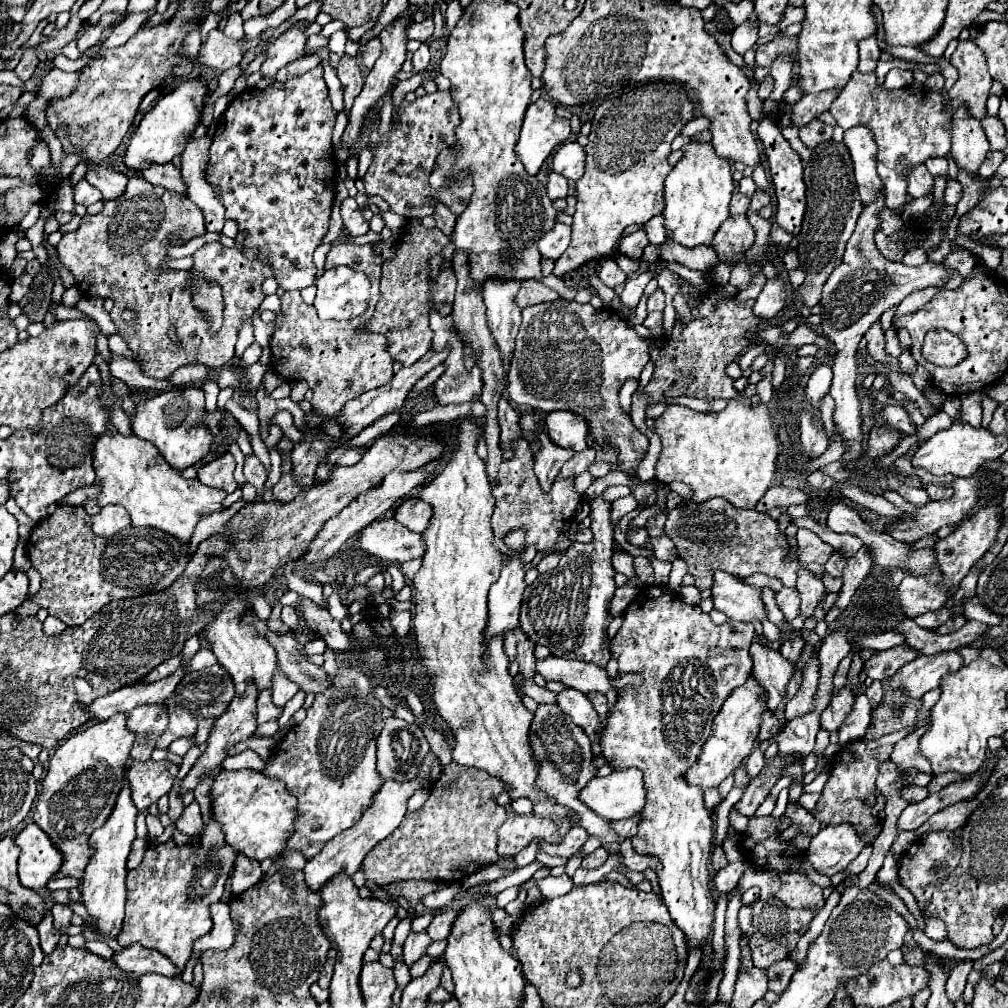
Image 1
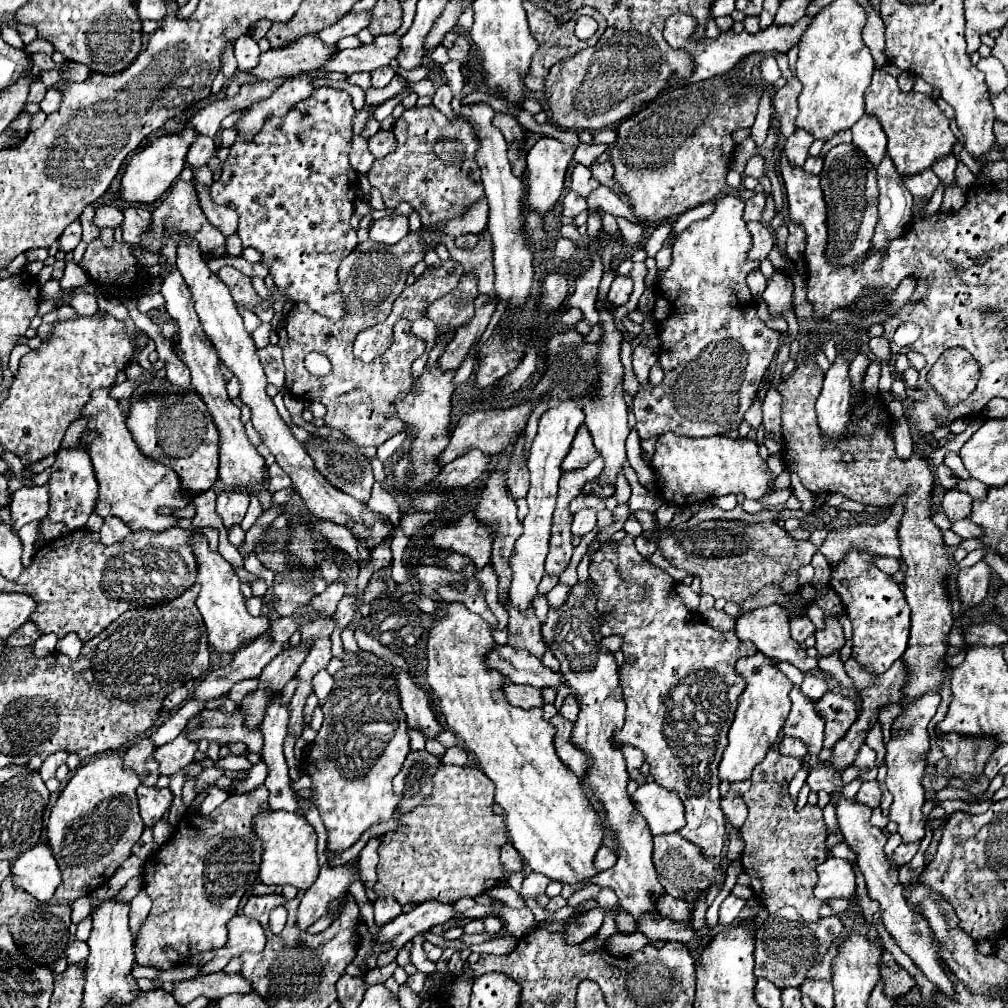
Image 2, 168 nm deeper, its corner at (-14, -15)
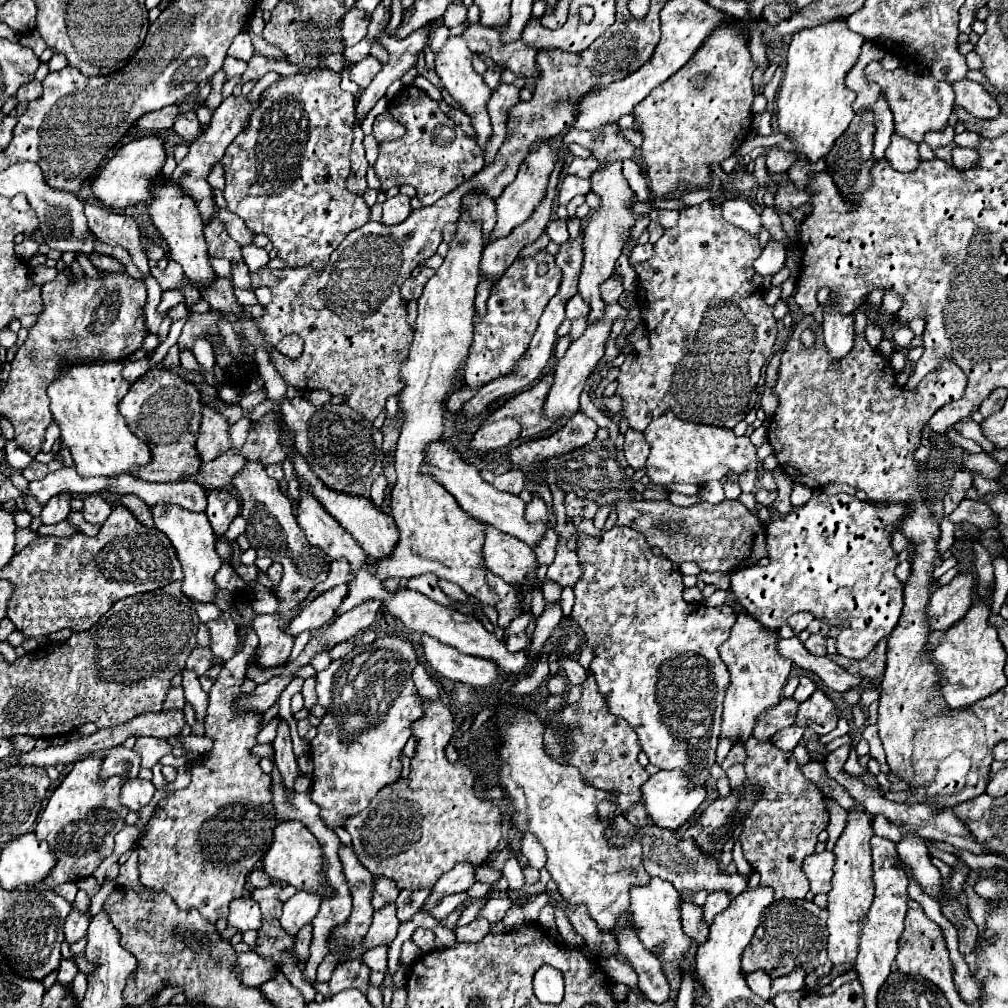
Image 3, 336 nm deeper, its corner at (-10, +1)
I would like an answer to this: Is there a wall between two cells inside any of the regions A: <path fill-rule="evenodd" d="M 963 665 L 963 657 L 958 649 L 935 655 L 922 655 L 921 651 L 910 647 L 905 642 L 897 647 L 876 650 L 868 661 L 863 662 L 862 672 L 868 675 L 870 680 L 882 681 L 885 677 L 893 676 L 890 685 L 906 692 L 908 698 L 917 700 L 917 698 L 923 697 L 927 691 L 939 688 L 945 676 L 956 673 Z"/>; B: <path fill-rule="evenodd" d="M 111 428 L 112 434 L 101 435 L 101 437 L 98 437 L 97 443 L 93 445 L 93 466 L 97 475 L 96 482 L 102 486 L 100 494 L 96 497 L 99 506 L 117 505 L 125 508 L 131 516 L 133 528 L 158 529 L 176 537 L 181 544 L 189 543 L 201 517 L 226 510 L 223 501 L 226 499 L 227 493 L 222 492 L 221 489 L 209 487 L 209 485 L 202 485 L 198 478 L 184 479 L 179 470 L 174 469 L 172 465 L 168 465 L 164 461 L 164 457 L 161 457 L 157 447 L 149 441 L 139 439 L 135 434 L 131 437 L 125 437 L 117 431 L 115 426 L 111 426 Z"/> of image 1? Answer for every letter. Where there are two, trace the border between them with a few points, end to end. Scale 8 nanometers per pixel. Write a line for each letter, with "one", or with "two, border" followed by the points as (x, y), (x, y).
A: two, border (921, 655), (919, 654), (907, 662), (893, 676)
B: one

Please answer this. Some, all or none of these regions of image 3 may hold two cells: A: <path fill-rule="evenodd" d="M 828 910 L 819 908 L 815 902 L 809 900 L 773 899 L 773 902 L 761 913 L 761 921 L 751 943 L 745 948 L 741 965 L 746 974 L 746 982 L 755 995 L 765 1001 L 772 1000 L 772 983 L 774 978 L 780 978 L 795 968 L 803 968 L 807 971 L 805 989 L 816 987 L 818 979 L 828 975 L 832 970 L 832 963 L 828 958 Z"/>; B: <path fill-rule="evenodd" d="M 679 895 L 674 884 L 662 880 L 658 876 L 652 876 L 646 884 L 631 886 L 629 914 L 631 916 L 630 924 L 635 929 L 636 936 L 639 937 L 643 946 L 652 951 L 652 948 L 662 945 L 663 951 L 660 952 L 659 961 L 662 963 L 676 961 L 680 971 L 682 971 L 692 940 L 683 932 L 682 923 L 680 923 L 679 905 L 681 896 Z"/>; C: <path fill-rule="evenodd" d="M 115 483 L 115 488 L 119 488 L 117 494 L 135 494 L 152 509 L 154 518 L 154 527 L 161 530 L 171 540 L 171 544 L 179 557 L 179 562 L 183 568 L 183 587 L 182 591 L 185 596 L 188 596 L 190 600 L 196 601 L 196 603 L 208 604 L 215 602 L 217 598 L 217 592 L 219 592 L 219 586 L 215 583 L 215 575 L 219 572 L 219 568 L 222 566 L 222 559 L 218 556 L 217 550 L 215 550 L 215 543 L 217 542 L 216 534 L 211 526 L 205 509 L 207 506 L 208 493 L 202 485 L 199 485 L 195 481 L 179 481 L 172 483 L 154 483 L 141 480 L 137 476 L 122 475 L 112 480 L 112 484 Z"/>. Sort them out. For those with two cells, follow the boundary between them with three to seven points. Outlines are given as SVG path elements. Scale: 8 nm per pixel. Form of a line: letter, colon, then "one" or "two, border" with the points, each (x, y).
A: two, border (746, 974), (762, 969), (772, 979)
B: one
C: two, border (151, 507), (156, 503), (171, 503), (193, 511), (204, 511)

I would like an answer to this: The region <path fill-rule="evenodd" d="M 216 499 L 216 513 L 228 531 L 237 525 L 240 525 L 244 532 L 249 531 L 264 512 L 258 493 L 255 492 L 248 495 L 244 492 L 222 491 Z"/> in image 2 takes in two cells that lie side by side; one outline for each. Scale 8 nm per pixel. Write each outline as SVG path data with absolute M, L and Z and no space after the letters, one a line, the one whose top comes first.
M222 491L216 499L216 513L223 521L225 529L230 531L233 526L241 524L250 504L250 495L244 492Z
M252 492L250 494L250 504L247 507L248 510L245 513L245 518L243 518L241 524L239 524L244 532L249 531L249 529L264 512L264 509L261 507L258 499L258 493Z

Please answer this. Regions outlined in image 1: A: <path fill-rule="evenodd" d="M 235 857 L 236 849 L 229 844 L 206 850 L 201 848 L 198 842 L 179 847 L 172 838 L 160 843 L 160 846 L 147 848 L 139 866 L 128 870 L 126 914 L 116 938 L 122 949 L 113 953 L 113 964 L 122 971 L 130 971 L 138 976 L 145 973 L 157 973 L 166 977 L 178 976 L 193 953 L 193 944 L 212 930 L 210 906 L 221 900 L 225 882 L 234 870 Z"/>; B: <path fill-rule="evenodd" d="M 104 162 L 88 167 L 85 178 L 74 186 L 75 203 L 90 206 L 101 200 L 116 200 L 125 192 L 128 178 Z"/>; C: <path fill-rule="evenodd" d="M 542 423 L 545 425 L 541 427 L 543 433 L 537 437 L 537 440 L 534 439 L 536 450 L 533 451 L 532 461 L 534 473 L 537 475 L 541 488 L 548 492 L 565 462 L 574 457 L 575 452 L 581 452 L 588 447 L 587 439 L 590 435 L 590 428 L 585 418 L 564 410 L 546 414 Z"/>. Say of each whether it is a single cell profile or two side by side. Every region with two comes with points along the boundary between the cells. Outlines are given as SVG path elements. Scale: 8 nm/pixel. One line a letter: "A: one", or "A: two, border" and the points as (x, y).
A: two, border (122, 945), (135, 941), (149, 948), (154, 948), (166, 956), (179, 972)
B: two, border (83, 178), (100, 192), (103, 199)
C: two, border (545, 426), (551, 440), (574, 452)

